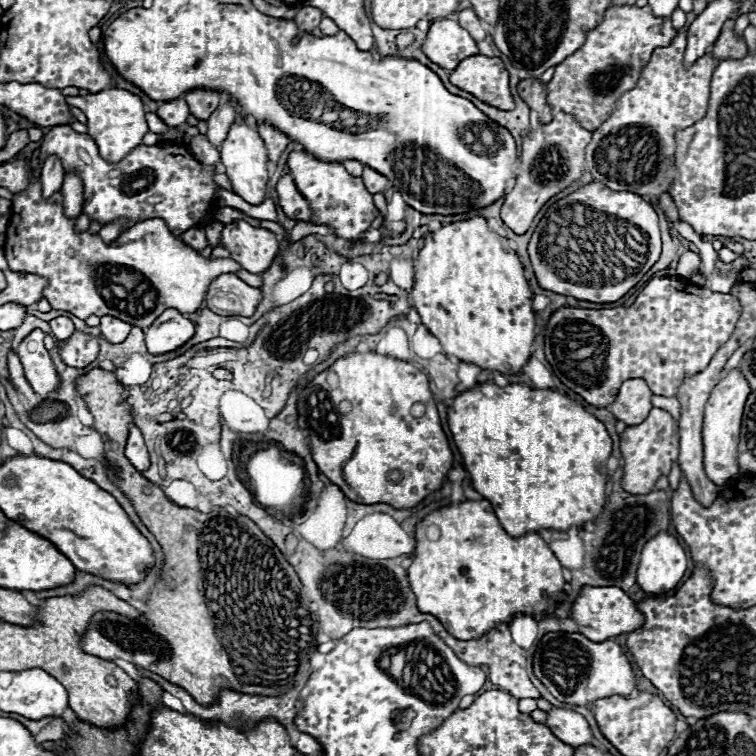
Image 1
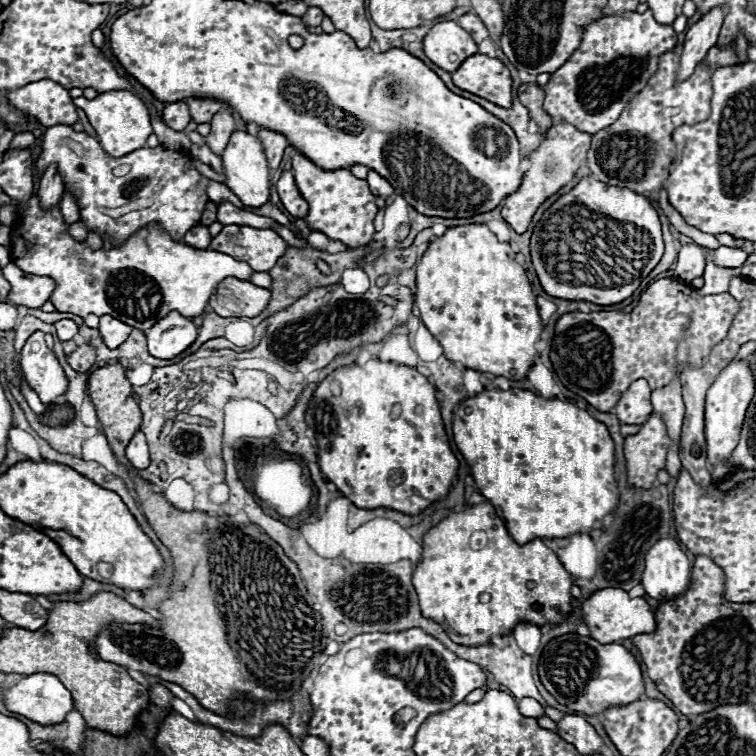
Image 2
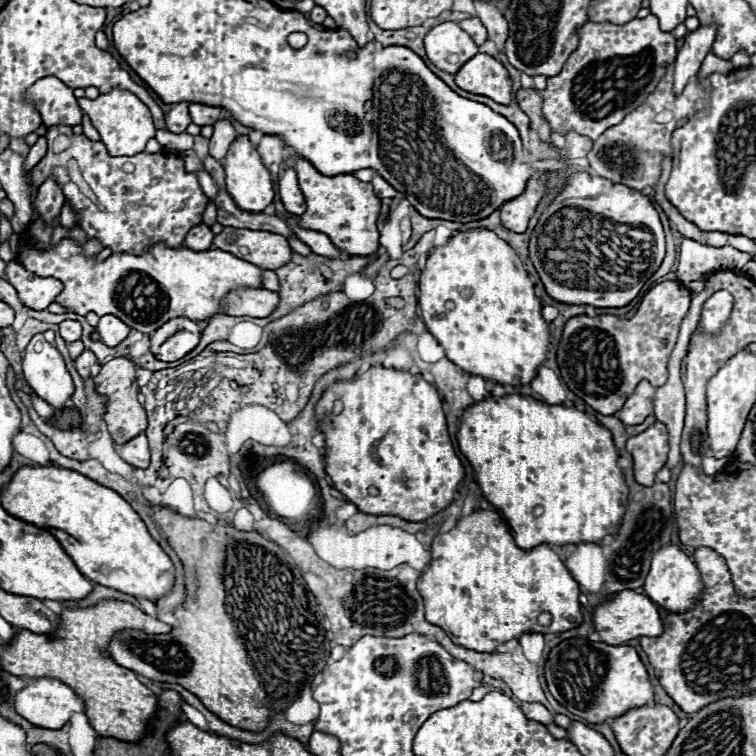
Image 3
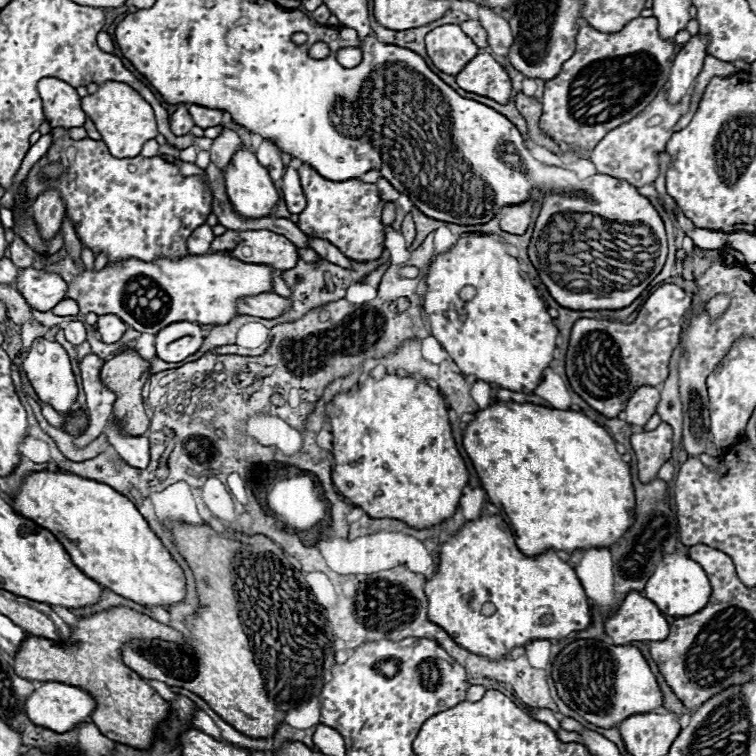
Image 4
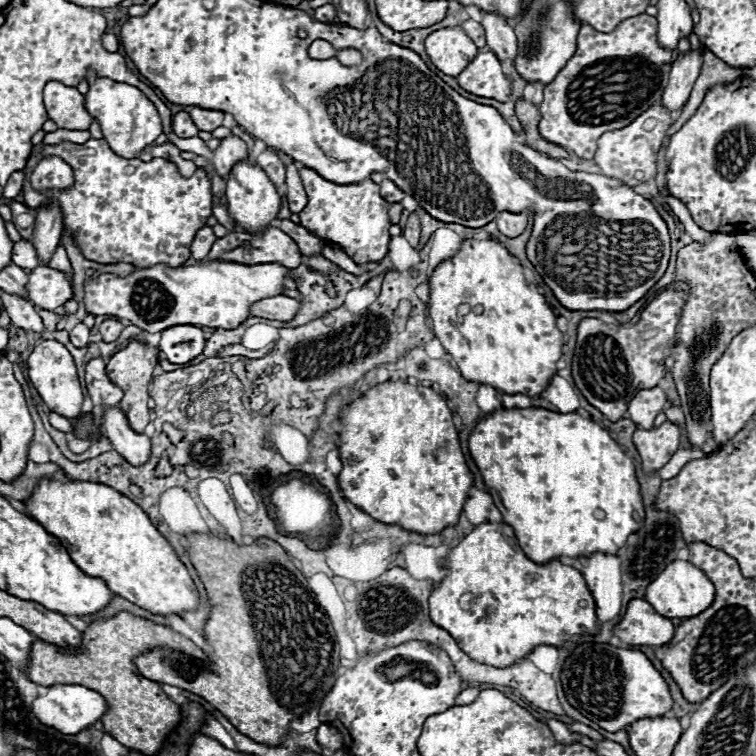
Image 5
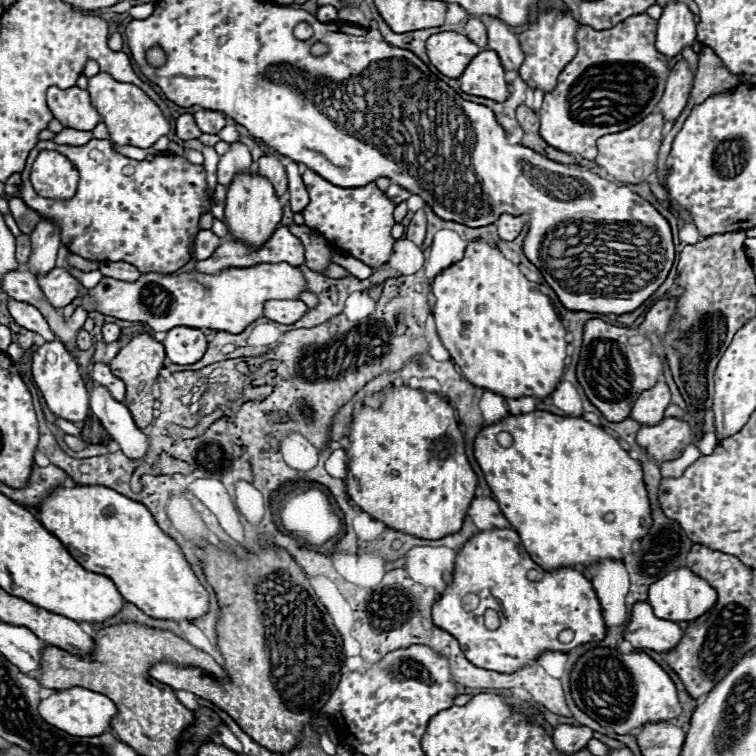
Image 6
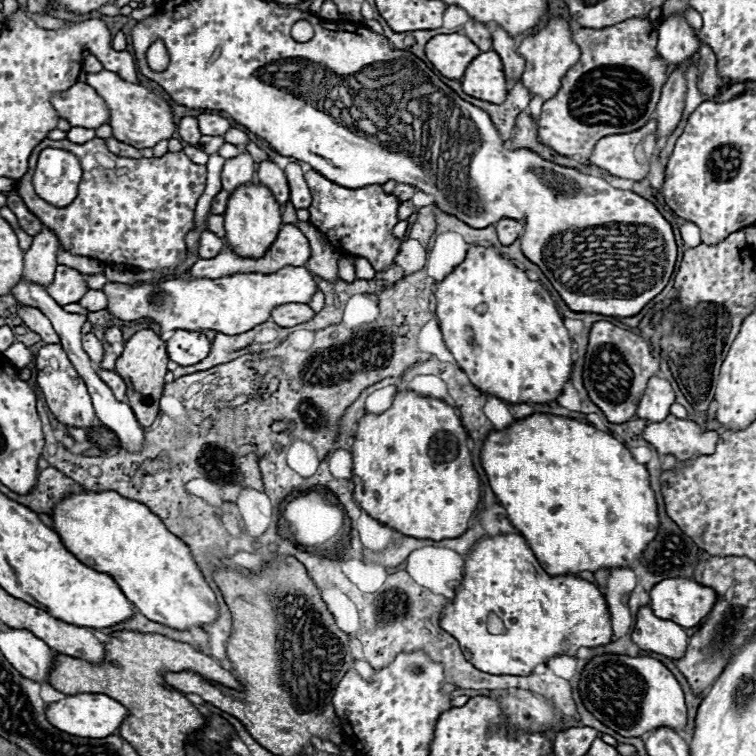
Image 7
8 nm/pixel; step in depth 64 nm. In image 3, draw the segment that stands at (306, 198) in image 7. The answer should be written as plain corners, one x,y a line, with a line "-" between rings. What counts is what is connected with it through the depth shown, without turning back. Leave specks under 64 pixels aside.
288,168
284,172
284,176
280,178
278,192
280,192
280,198
282,198
288,212
300,216
306,210
306,202
304,202
304,196
302,196
300,188
298,188
298,178
296,178
294,168

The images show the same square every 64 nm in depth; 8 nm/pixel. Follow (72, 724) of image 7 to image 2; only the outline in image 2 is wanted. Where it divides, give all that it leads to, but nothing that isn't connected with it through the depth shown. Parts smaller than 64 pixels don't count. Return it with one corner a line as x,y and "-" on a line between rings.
50,674
24,676
16,686
4,692
4,704
8,710
42,726
60,724
68,712
76,710
70,690

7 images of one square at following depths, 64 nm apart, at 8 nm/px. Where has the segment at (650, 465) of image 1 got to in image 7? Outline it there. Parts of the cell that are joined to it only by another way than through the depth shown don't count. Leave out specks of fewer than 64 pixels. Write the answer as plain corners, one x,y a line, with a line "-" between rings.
672,414
662,422
648,424
642,436
658,450
658,454
672,454
678,460
688,460
694,454
708,456
718,442
716,430
704,430
696,422
680,420

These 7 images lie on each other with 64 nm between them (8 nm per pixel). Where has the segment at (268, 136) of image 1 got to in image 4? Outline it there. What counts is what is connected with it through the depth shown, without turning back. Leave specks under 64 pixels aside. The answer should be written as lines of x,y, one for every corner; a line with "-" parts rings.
264,140
262,146
258,148
256,156
258,156
258,162
270,172
272,180
274,182
280,182
282,180
282,174
284,174
284,164
282,164
278,146
272,144
272,142
268,142
268,140

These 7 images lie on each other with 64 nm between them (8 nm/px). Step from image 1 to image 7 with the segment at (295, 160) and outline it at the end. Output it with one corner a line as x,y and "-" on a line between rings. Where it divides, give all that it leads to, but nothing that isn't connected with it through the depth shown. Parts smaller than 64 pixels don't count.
314,170
306,172
304,176
312,190
312,204
308,208
310,222
326,234
330,244
334,244
342,252
366,258
376,272
392,266
402,244
402,240
392,234
394,226
400,222
400,200
394,194
386,194
382,186
366,186
352,190
326,180
322,174

